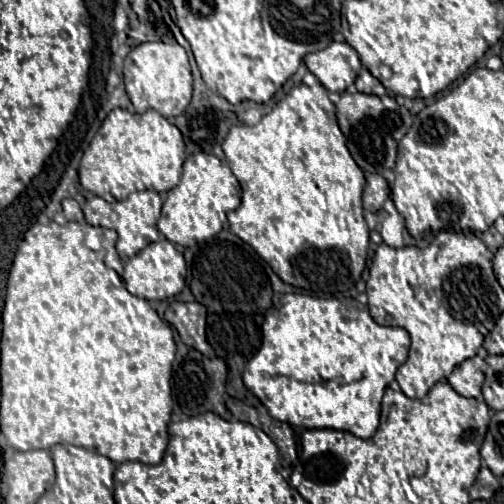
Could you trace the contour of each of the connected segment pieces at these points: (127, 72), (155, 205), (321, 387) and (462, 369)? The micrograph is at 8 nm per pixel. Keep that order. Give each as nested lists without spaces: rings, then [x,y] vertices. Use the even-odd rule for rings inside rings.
[[[165,42],[139,44],[127,54],[123,76],[125,76],[125,88],[129,100],[133,102],[137,114],[153,108],[165,118],[175,118],[183,114],[191,102],[191,92],[193,92],[191,66],[185,48],[179,44],[165,44]]]
[[[143,190],[143,192],[135,192],[131,194],[131,198],[127,198],[125,202],[115,202],[109,204],[97,196],[89,196],[89,202],[83,206],[85,218],[89,224],[93,226],[105,226],[105,228],[115,228],[119,234],[117,240],[117,252],[121,258],[131,258],[137,252],[141,252],[141,248],[145,248],[145,244],[151,244],[153,240],[159,240],[159,230],[157,230],[157,220],[161,214],[161,196],[153,190]]]
[[[285,294],[281,298],[281,302],[273,308],[269,308],[269,312],[265,314],[265,322],[263,322],[263,342],[259,352],[247,362],[245,372],[243,372],[243,382],[245,386],[267,406],[269,414],[281,422],[287,422],[291,426],[299,426],[299,428],[331,428],[331,430],[347,430],[357,438],[371,438],[379,426],[379,414],[381,414],[381,398],[385,388],[395,380],[395,372],[401,364],[405,364],[407,354],[409,354],[410,337],[403,328],[389,328],[389,326],[379,326],[373,322],[373,318],[369,316],[367,308],[361,306],[361,302],[353,300],[353,298],[313,298],[313,296],[303,296],[303,294]]]
[[[475,356],[469,360],[465,360],[463,364],[459,364],[453,374],[447,378],[451,388],[465,396],[465,398],[479,398],[481,396],[481,386],[484,383],[484,373],[482,370],[473,364],[473,359],[482,359],[480,356]]]

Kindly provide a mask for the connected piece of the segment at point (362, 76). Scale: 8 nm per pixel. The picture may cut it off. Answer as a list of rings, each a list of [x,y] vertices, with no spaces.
[[[362,67],[355,80],[359,92],[377,95],[381,98],[387,96],[385,87],[365,67]]]

